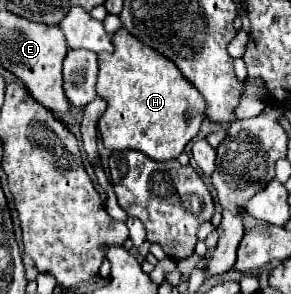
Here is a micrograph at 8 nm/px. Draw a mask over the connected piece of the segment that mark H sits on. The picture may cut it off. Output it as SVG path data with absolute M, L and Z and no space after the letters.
M125 28L113 34L113 44L113 54L99 54L101 70L97 80L99 96L107 98L107 110L97 126L105 148L111 152L141 150L153 160L177 158L185 150L187 142L199 132L199 126L205 120L205 100L201 98L201 94L197 94L197 90L193 90L193 86L189 86L189 82L185 82L185 78L181 78L173 62L163 58L163 54L159 54L157 50L141 44Z

